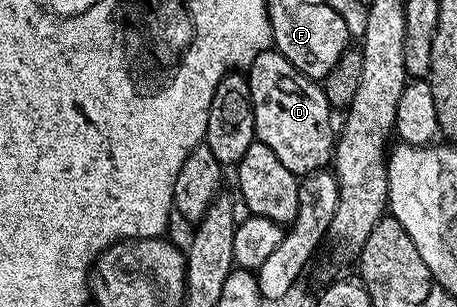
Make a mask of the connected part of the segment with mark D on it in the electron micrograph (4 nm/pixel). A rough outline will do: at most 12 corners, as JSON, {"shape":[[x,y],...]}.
{"shape":[[282,54],[247,66],[256,141],[291,173],[334,157],[323,88]]}

